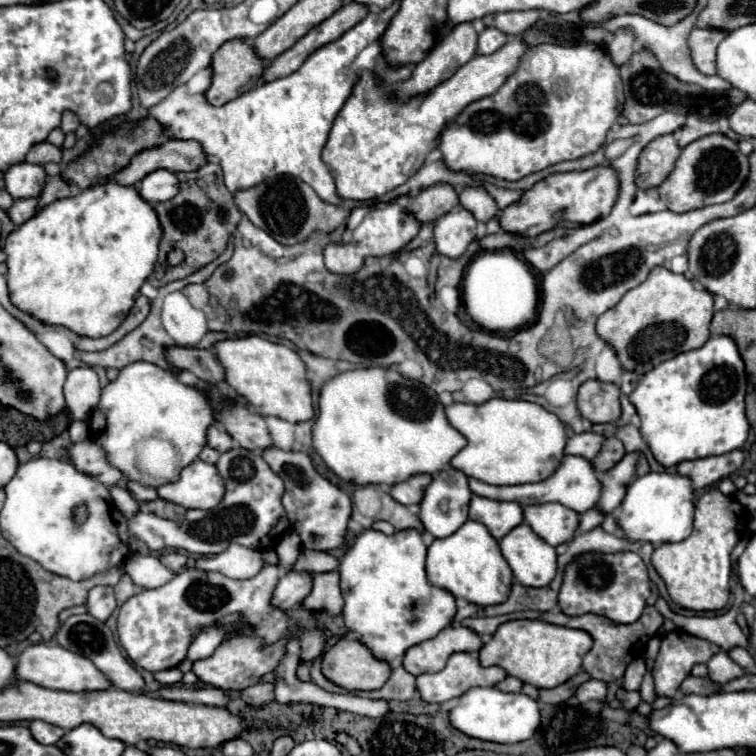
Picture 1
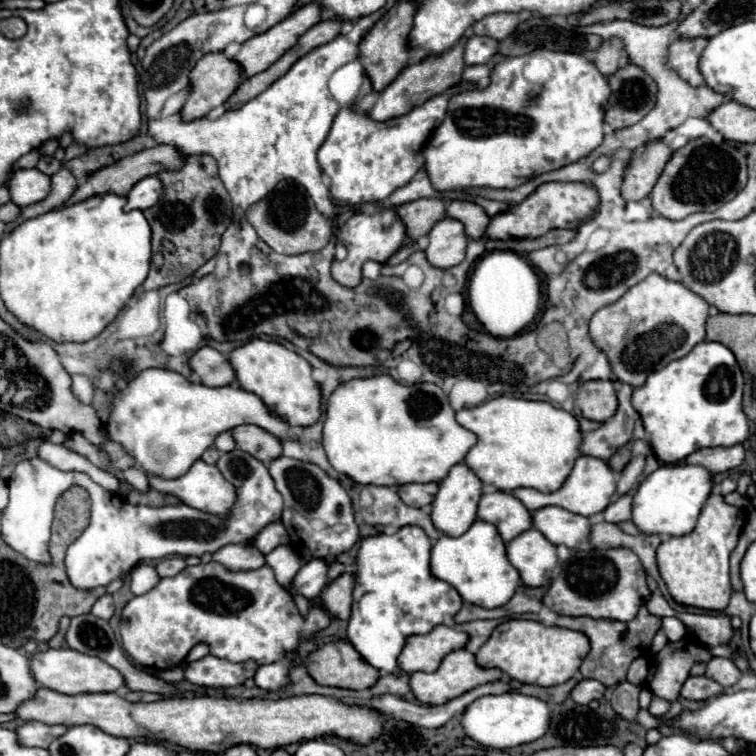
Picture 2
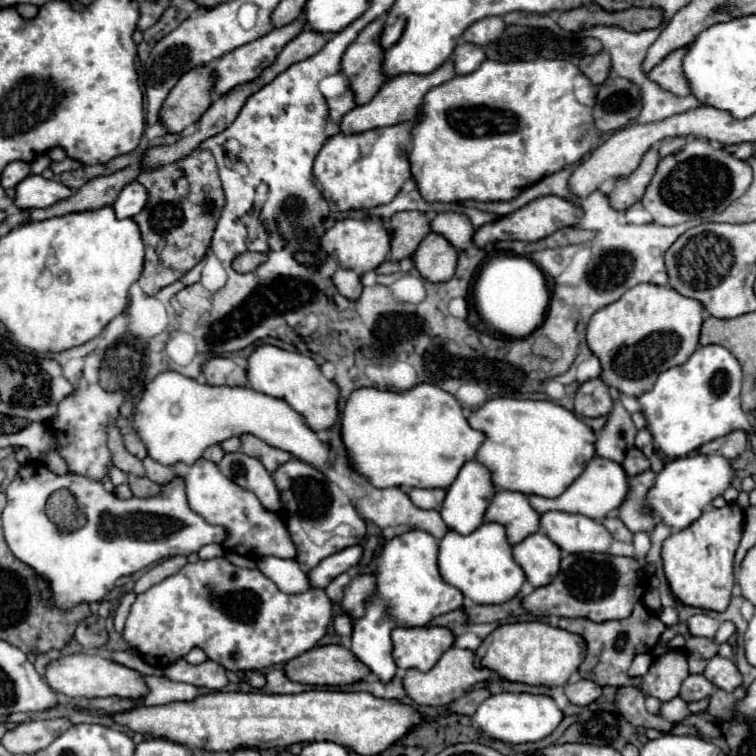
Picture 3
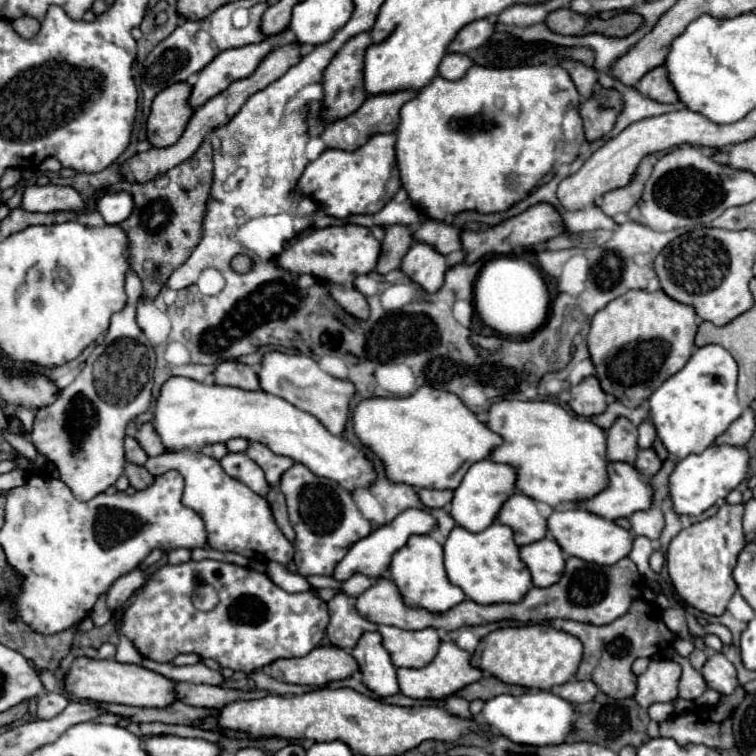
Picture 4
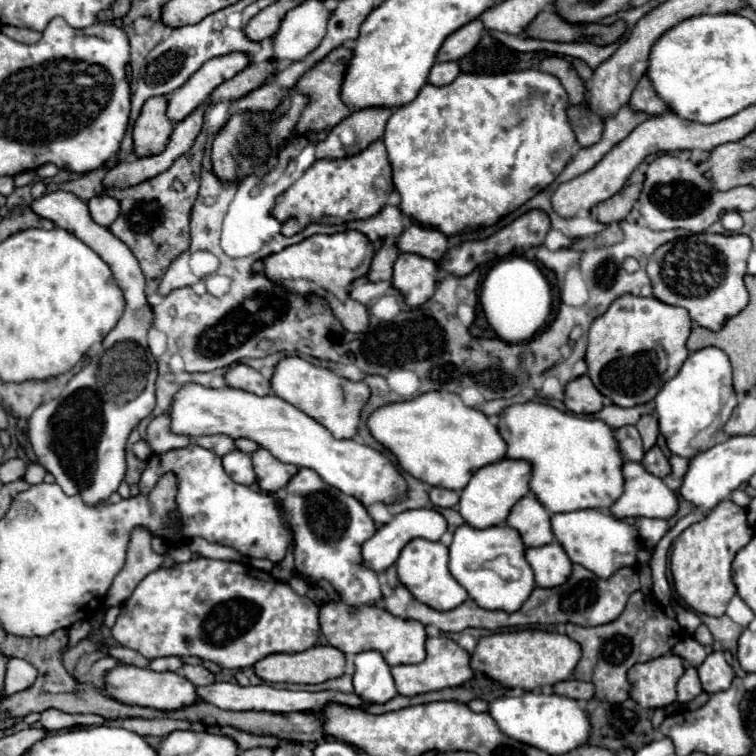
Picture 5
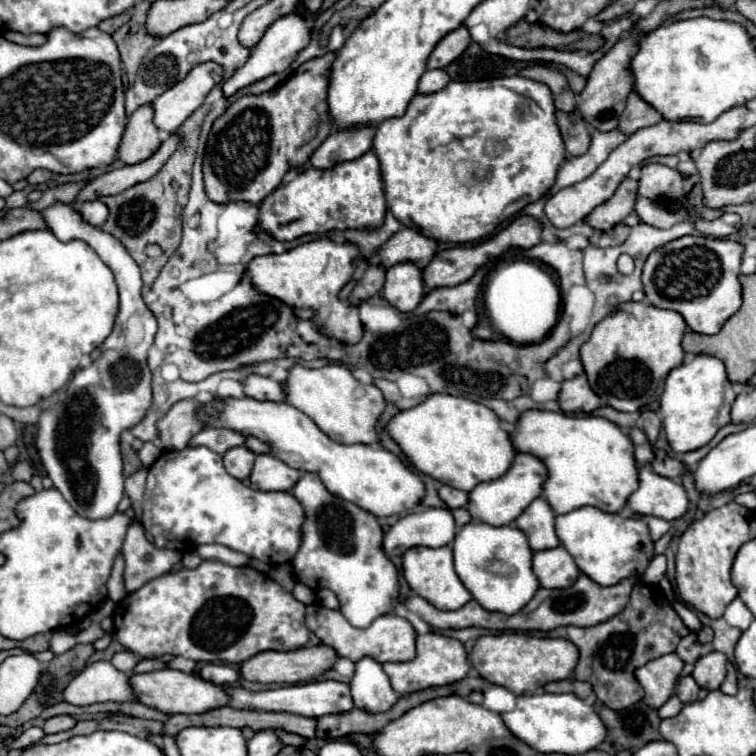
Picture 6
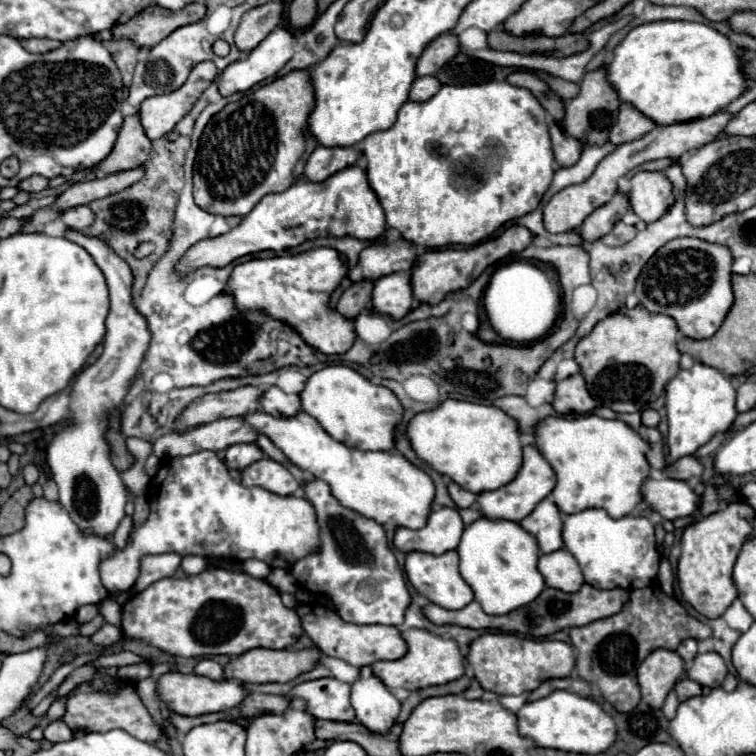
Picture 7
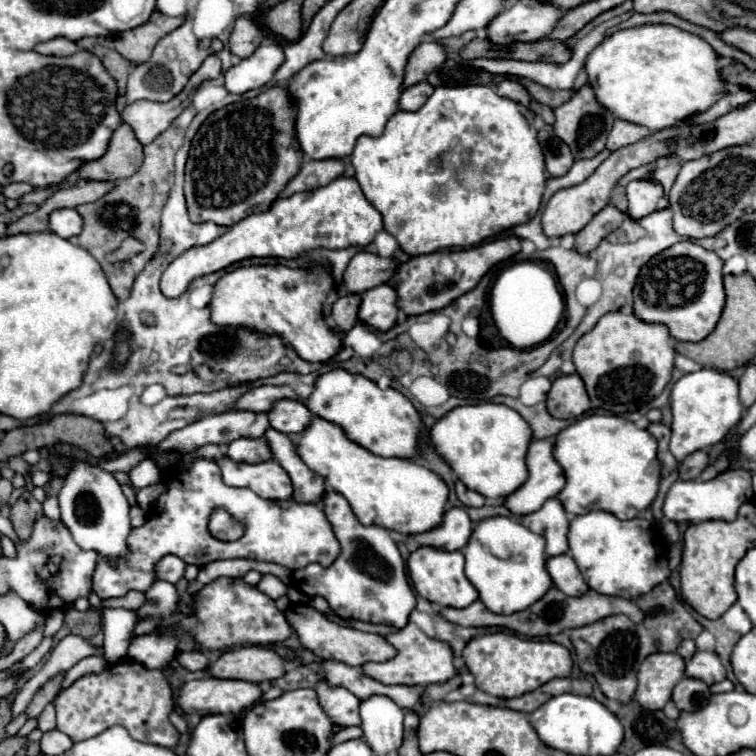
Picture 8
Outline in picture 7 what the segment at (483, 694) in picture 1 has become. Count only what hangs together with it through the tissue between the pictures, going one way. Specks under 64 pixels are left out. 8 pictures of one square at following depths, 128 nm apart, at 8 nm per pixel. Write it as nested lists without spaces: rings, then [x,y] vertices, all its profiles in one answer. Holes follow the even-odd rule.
[[[556,690],[546,698],[526,702],[516,712],[516,718],[518,718],[518,732],[524,738],[536,742],[536,746],[540,748],[554,748],[578,754],[600,754],[606,752],[616,738],[614,720],[594,700],[580,698],[566,690]]]

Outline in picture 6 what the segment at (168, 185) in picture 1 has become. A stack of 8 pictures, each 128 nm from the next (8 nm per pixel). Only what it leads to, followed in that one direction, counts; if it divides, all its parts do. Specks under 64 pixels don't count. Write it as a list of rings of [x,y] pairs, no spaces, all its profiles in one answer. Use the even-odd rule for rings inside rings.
[[[92,200],[92,202],[82,202],[78,206],[82,218],[86,222],[90,222],[92,226],[102,226],[108,218],[108,206],[104,206],[104,202],[100,200]]]

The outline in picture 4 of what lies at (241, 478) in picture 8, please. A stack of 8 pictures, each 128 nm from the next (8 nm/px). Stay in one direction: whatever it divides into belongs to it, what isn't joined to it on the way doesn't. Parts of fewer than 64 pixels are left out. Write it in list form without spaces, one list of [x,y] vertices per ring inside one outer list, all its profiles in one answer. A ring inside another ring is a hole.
[[[250,442],[248,444],[248,450],[246,450],[246,456],[252,458],[266,474],[266,480],[276,486],[280,482],[280,476],[294,464],[292,458],[288,456],[278,456],[274,454],[272,450],[268,450],[264,444],[260,442]]]

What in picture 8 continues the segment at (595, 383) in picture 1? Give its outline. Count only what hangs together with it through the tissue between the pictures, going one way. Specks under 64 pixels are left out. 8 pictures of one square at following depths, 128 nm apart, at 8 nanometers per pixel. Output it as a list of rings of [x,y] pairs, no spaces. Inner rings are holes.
[[[578,374],[558,376],[552,382],[546,400],[548,412],[554,418],[578,418],[590,408],[590,398],[584,390],[584,382]]]

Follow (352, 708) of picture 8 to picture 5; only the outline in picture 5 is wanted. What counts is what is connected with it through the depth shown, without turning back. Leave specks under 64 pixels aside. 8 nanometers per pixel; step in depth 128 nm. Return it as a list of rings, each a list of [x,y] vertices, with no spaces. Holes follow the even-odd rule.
[[[214,682],[208,686],[198,686],[196,694],[202,702],[214,704],[222,710],[266,710],[266,712],[280,712],[280,714],[290,714],[290,712],[306,712],[306,710],[320,710],[328,702],[342,702],[350,706],[362,706],[366,704],[360,696],[356,694],[344,694],[344,692],[292,692],[292,690],[276,690],[274,686],[260,684],[260,686],[240,686],[236,682]]]

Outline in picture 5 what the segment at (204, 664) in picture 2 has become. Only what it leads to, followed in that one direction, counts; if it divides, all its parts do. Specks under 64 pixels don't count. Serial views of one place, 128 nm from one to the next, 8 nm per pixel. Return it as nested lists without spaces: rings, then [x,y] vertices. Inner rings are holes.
[[[110,648],[110,656],[114,656],[120,664],[132,664],[132,666],[142,666],[142,668],[148,668],[148,658],[144,658],[142,654],[138,654],[136,650],[130,650],[130,648]],[[184,664],[180,674],[184,678],[188,678],[194,686],[206,686],[206,684],[212,684],[214,682],[214,674],[204,668],[204,666],[190,666],[190,664]]]

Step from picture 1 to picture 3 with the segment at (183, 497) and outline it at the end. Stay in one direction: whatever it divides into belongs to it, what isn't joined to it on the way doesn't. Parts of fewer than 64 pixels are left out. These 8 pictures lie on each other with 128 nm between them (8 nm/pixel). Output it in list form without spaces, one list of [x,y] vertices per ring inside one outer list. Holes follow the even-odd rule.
[[[152,458],[142,460],[146,468],[146,476],[152,478],[152,482],[164,486],[172,482],[172,478],[182,478],[186,484],[186,496],[190,508],[200,514],[208,524],[218,524],[228,528],[228,538],[222,542],[224,550],[242,554],[246,558],[262,558],[262,556],[278,556],[278,558],[294,558],[296,550],[292,546],[290,534],[284,526],[284,520],[262,508],[258,498],[234,484],[230,478],[226,478],[214,462],[208,462],[204,458],[196,460],[196,464],[186,466],[186,464],[176,464],[176,466],[162,466],[154,462]]]

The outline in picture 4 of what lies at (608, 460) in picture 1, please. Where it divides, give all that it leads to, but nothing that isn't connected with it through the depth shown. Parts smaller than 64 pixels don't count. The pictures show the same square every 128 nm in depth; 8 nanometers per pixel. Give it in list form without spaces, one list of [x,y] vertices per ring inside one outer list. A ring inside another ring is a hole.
[[[652,448],[648,450],[638,450],[638,456],[636,456],[636,462],[634,462],[634,468],[644,476],[644,478],[652,478],[658,470],[660,470],[662,462],[658,460],[656,452]]]

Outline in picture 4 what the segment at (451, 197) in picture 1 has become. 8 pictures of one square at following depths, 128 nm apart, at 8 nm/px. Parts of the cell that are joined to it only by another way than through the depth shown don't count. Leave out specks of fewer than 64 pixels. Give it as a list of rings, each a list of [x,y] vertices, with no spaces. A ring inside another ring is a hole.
[[[394,224],[394,226],[386,226],[384,232],[386,236],[382,240],[382,254],[378,258],[378,268],[376,268],[376,272],[380,274],[388,274],[396,270],[404,254],[408,252],[408,248],[414,244],[414,238],[408,226]]]

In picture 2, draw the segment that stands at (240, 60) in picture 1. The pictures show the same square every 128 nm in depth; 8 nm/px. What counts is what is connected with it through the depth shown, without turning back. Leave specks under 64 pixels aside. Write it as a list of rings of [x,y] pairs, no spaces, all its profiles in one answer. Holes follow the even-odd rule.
[[[224,52],[206,54],[190,74],[192,94],[182,108],[184,120],[204,118],[210,110],[222,106],[240,86],[242,68]]]

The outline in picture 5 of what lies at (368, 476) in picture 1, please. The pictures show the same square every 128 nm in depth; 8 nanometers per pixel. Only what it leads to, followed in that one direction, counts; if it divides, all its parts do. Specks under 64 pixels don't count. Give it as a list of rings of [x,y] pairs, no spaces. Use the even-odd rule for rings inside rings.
[[[434,390],[412,400],[380,406],[368,416],[366,426],[396,456],[404,472],[430,486],[444,486],[456,492],[468,484],[472,472],[502,460],[506,454],[506,442],[500,438],[496,426],[480,410],[466,406],[458,394],[450,392]]]

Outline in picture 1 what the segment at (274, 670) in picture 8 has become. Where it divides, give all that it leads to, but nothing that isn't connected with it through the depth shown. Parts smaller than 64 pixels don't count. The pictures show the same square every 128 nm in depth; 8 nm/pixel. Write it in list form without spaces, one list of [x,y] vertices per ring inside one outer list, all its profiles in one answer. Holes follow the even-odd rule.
[[[340,638],[322,656],[322,672],[346,690],[378,690],[392,670],[388,662],[374,658],[360,640]]]

